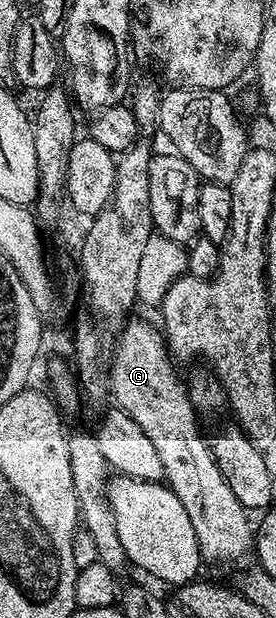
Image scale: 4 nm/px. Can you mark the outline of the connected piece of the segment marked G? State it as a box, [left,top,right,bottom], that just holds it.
[108,319,254,565]

